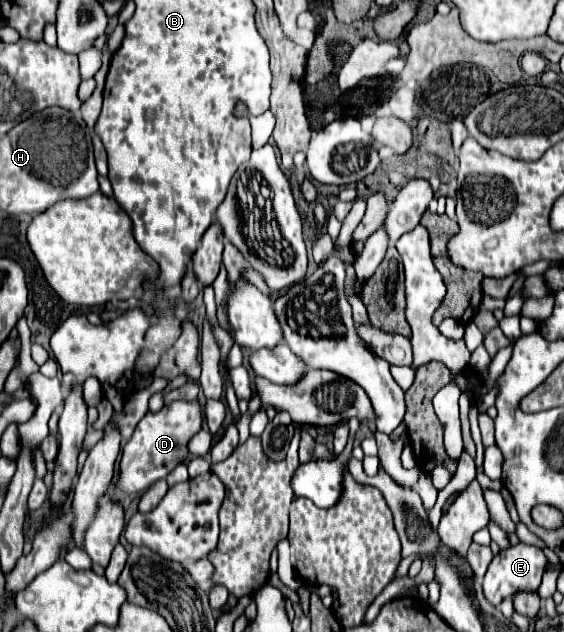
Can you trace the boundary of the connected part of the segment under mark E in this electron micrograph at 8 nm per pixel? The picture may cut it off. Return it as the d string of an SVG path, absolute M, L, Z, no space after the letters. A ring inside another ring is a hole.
M524 543L508 547L508 549L500 551L492 559L492 563L488 567L488 573L484 575L484 585L482 585L484 597L492 605L498 607L504 597L512 597L520 589L524 589L524 591L536 591L546 569L548 569L548 559L546 559L546 555L544 555L544 551L540 547L532 547L532 545L524 545Z

